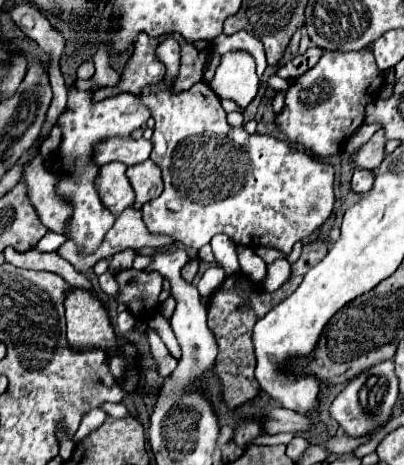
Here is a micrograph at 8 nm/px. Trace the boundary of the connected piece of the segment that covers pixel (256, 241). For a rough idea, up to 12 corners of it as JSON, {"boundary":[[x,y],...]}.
{"boundary":[[204,82],[146,88],[164,192],[154,234],[290,252],[332,214],[334,170],[232,128]]}

